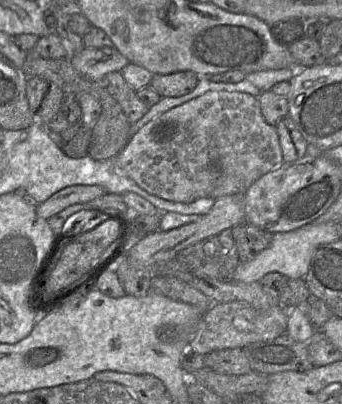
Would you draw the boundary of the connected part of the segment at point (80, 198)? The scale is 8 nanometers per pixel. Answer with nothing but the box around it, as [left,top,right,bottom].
[36,185,105,219]

